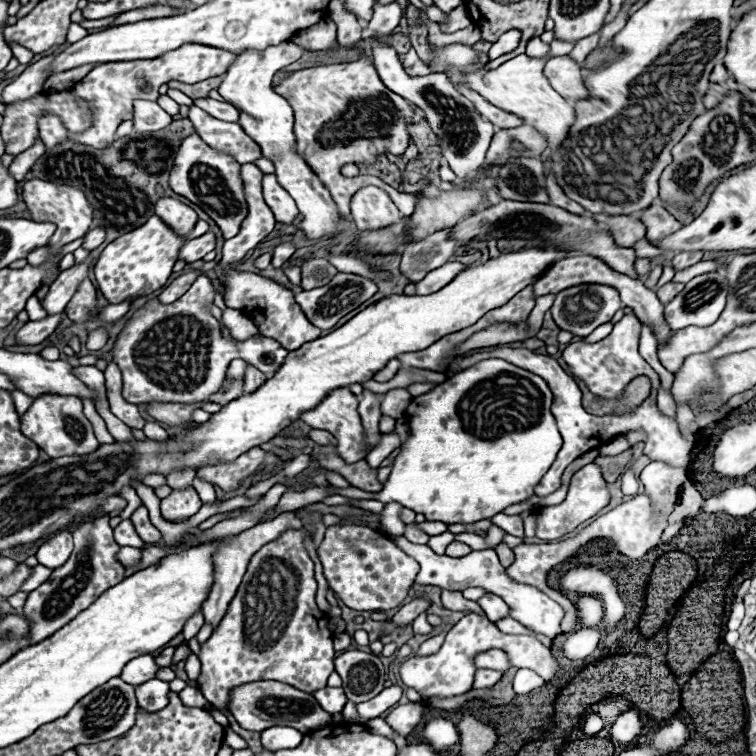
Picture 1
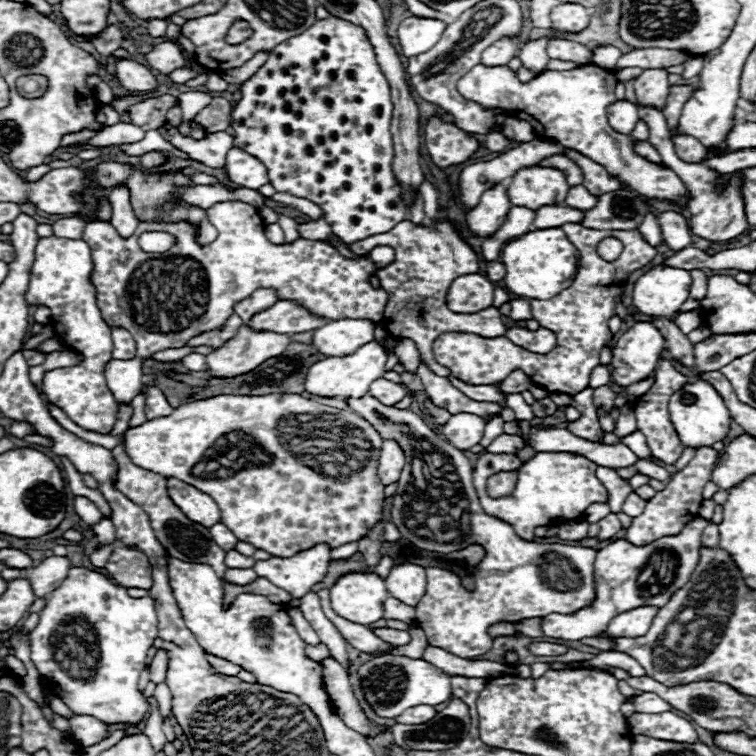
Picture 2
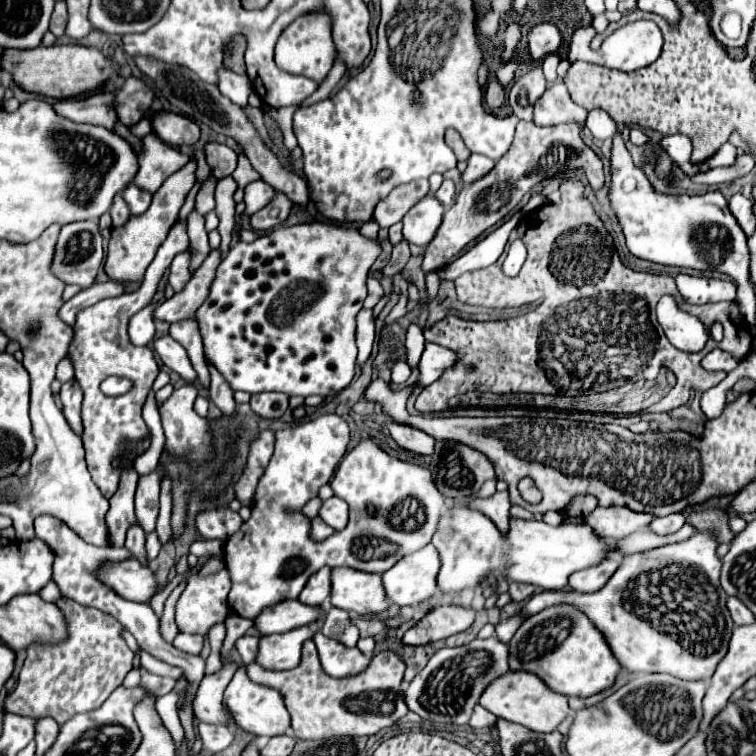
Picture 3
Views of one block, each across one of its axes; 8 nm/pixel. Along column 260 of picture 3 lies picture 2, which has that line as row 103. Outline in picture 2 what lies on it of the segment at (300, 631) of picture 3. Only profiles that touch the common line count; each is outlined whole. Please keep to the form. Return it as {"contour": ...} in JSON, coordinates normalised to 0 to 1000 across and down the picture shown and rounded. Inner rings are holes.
{"contour":[[[862,90],[860,95],[854,93],[839,106],[841,135],[849,140],[865,140],[870,146],[881,143],[884,116],[884,95],[876,90]]]}

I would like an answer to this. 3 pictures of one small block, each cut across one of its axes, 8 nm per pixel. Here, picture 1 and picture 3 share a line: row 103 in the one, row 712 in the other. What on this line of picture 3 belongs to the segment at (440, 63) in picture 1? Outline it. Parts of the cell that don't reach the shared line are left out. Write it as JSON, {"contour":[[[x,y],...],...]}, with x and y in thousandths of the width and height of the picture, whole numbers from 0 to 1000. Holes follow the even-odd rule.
{"contour":[[[672,886],[669,892],[664,892],[664,897],[648,902],[648,907],[643,907],[643,913],[638,915],[632,931],[653,947],[696,960],[704,968],[733,968],[751,944],[751,923],[730,915],[709,892],[701,892],[696,886]]]}

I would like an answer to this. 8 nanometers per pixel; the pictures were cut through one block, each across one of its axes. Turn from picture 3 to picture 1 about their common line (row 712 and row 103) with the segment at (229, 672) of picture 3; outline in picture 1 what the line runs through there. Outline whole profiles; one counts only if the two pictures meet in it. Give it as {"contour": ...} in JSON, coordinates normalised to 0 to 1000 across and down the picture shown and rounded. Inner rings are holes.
{"contour":[[[262,130],[262,132],[257,132],[257,138],[288,159],[315,161],[315,156],[317,156],[317,148],[302,135],[291,135],[291,132],[280,132],[280,130]]]}

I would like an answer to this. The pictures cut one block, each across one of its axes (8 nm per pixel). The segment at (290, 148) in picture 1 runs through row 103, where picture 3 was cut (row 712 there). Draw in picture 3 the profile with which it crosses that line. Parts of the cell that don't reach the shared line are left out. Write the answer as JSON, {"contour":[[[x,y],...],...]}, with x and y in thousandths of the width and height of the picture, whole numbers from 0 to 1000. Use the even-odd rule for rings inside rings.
{"contour":[[[323,884],[312,886],[307,902],[302,905],[299,918],[296,918],[296,934],[299,934],[299,939],[304,939],[304,944],[310,944],[310,955],[315,955],[315,963],[320,963],[323,968],[331,968],[336,974],[360,976],[368,971],[378,971],[384,963],[384,947],[376,937],[373,921],[360,910],[331,902]]]}

